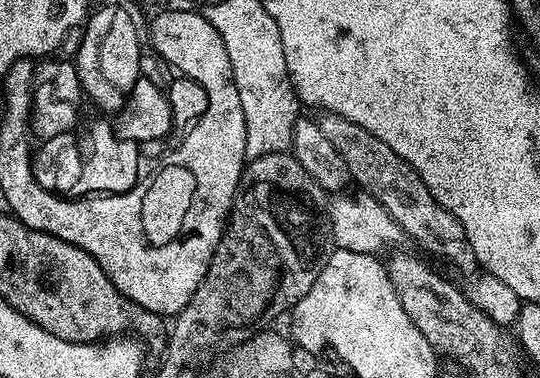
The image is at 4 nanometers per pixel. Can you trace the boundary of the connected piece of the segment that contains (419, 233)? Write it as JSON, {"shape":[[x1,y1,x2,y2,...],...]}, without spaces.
{"shape":[[331,114,322,118,319,127,348,165,351,180,356,185,358,183,365,194,370,194,393,217,403,236,415,239,424,250,431,251,438,259,447,259,462,271,475,270,472,245,464,233,464,225,449,209,440,205,436,197,432,197,428,185,418,176,418,171,412,169,412,165,388,149,380,137,372,137,372,133,355,122]]}

